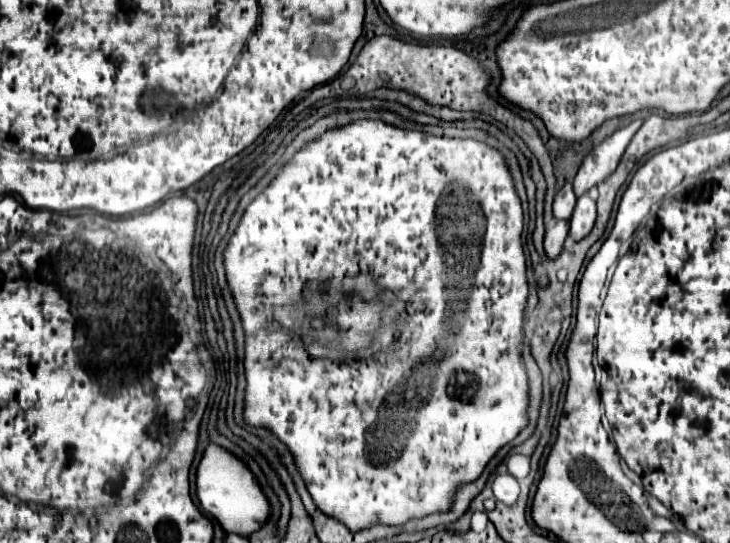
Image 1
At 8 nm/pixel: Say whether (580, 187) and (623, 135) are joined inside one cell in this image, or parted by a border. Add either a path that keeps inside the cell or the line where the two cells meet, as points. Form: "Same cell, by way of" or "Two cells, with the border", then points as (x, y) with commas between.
Same cell, by way of (605, 161)

